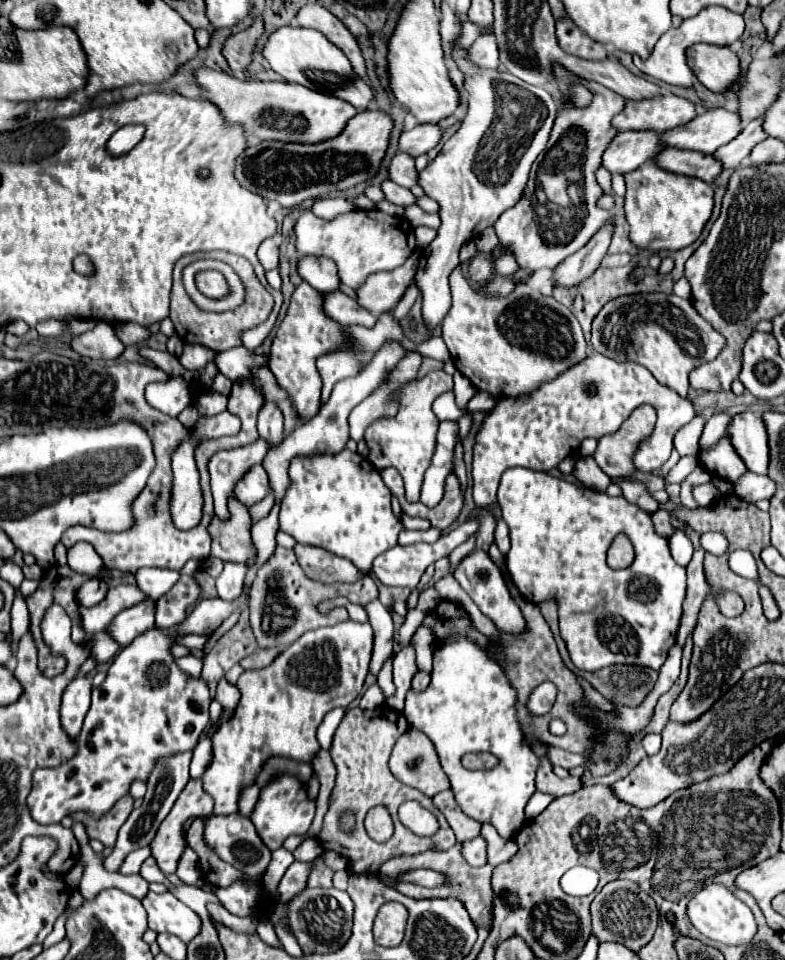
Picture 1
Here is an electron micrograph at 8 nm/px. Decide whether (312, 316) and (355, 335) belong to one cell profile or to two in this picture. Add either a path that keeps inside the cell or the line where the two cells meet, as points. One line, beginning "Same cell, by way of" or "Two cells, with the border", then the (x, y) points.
Two cells, with the border (321, 405), (322, 379), (316, 368), (316, 360), (320, 356), (327, 354), (327, 351), (334, 351), (340, 344), (344, 344), (342, 325)

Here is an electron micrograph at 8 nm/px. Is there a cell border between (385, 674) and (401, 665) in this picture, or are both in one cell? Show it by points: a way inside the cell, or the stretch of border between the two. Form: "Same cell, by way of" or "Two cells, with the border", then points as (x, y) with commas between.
Two cells, with the border (387, 705), (387, 701), (389, 701), (389, 699), (392, 698), (394, 694), (396, 694), (391, 667), (393, 657)

